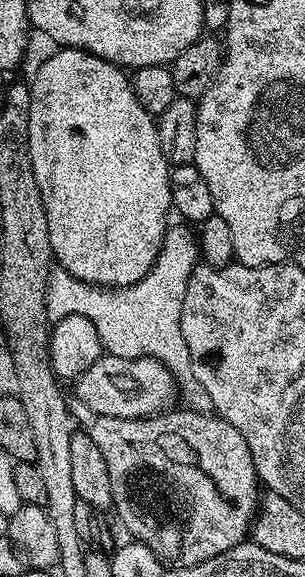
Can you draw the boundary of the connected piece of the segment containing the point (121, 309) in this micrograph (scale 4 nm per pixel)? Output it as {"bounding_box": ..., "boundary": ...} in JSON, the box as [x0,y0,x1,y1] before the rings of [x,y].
{"bounding_box":[47,224,215,414],"boundary":[[[172,224],[168,228],[153,267],[132,285],[100,288],[56,268],[47,281],[47,315],[52,322],[65,319],[67,315],[87,317],[97,327],[97,335],[101,335],[101,343],[110,356],[121,359],[155,357],[162,361],[174,375],[186,408],[209,414],[215,410],[213,401],[193,375],[189,347],[185,347],[185,335],[181,335],[181,303],[185,303],[189,275],[201,261],[199,243],[192,230],[190,233],[182,229],[187,227],[179,225]]]}

